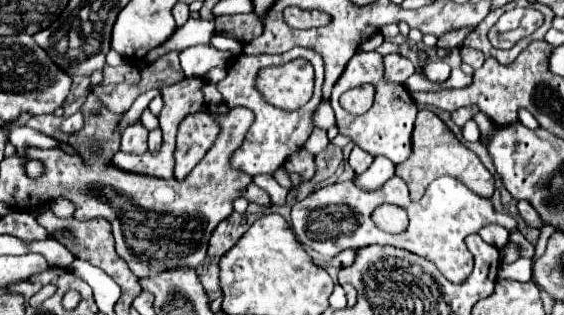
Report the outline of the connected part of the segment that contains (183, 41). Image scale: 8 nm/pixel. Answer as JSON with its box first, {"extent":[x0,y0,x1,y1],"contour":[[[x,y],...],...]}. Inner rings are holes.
{"extent":[144,19,214,63],"contour":[[[188,19],[182,27],[178,27],[170,39],[166,39],[162,43],[162,47],[158,49],[152,49],[144,63],[152,63],[156,59],[160,59],[164,53],[176,49],[176,51],[182,51],[186,47],[192,47],[192,45],[210,45],[210,39],[214,37],[214,21],[204,21],[204,19]]]}

